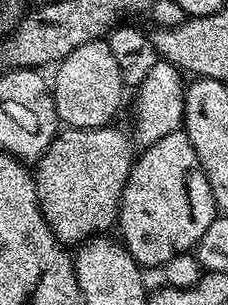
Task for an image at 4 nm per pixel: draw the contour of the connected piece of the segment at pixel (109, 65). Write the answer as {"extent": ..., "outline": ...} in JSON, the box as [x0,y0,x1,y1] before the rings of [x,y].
{"extent":[52,39,124,128],"outline":[[[105,39],[85,42],[66,58],[56,65],[58,73],[52,76],[52,91],[54,94],[54,105],[58,111],[59,121],[71,128],[104,128],[111,123],[110,120],[118,112],[122,104],[122,92],[124,85],[120,78],[120,66],[116,66],[116,57],[112,54],[109,43]]]}

